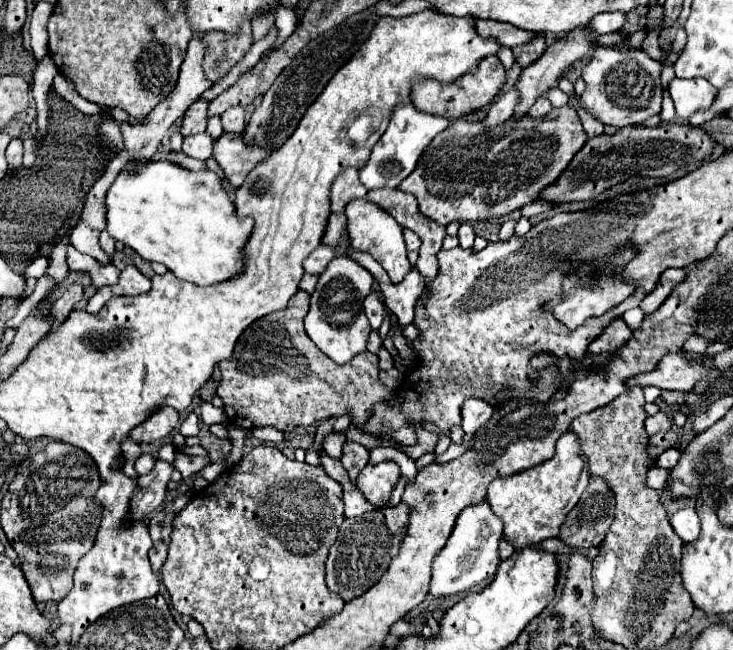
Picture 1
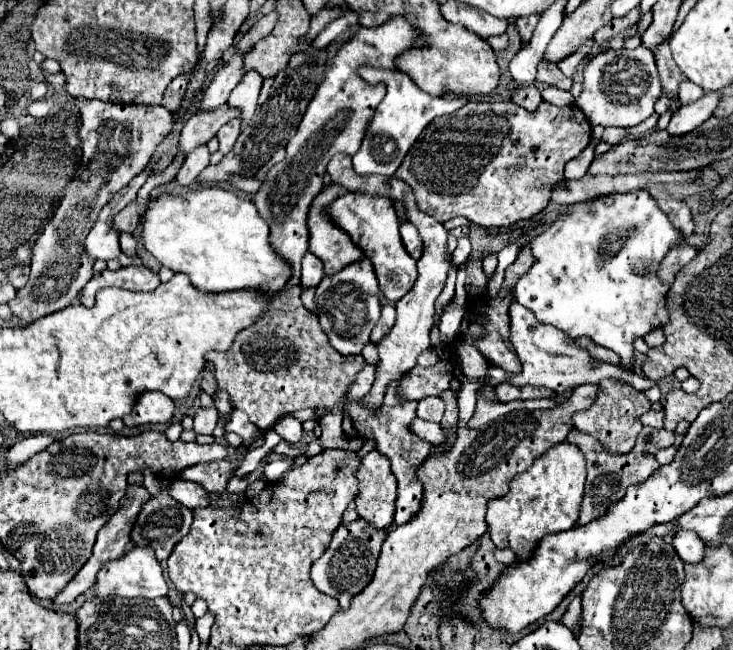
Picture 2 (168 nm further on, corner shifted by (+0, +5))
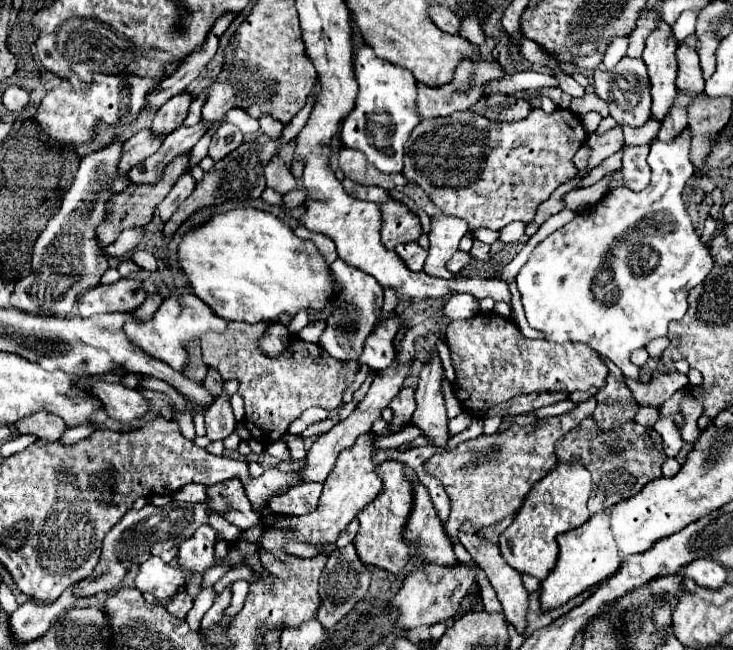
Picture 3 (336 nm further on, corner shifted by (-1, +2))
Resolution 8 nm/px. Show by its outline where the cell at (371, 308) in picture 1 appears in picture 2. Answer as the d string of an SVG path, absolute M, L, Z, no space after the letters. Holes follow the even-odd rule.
M392 303L384 305L384 307L382 307L382 315L380 315L380 321L376 323L376 327L374 327L372 333L370 333L370 343L378 343L378 341L392 329L394 319L396 319L396 309L394 309L394 305L392 305Z

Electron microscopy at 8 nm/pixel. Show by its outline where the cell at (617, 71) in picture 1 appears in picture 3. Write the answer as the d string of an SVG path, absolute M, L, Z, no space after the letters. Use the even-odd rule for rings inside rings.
M623 58L613 72L595 70L593 88L595 94L609 104L609 116L613 116L619 126L639 128L651 118L651 82L647 66L641 58Z

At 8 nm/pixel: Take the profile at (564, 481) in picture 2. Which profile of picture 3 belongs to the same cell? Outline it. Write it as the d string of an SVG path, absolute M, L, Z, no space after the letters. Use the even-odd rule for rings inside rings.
M559 462L545 478L535 482L513 524L499 536L501 556L517 572L543 580L557 558L557 534L573 530L589 520L587 500L591 494L591 474L581 462Z

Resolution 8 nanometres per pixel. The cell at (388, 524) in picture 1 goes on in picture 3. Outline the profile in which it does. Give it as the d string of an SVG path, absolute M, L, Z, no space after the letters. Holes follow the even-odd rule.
M353 542L347 544L345 548L337 548L329 554L325 570L319 578L319 596L321 596L323 604L321 604L321 610L317 612L317 620L321 620L325 630L331 630L355 608L355 604L365 596L369 582L371 582L371 572L367 568L367 564L363 564L361 558L357 556Z

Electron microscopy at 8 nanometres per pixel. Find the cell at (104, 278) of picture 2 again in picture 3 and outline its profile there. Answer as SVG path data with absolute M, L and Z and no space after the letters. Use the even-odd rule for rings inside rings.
M121 278L115 284L99 284L91 290L87 290L79 298L79 314L83 318L89 318L93 314L103 312L125 312L135 310L143 304L147 298L147 292L143 290L141 280L133 278Z

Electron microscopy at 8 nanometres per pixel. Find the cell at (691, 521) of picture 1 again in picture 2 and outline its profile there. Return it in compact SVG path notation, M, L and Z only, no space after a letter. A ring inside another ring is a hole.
M692 531L676 533L672 537L672 545L674 545L676 553L680 555L680 559L688 565L696 565L696 563L700 563L700 559L704 559L706 545L700 543L700 537L694 535Z

